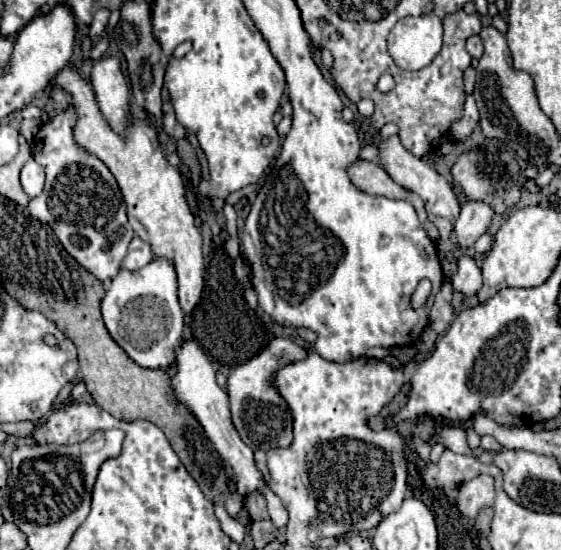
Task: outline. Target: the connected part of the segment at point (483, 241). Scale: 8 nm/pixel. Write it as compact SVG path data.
M484 232L484 234L476 240L474 250L476 250L476 252L480 252L480 254L486 254L486 252L490 252L490 250L492 250L492 244L494 244L494 236L490 236L488 232Z

